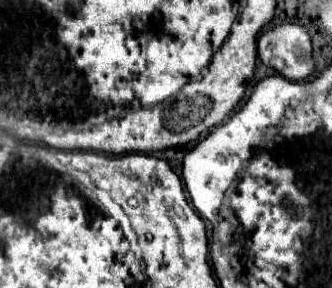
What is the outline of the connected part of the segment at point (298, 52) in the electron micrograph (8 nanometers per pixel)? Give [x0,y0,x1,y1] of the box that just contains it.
[257,23,313,81]

